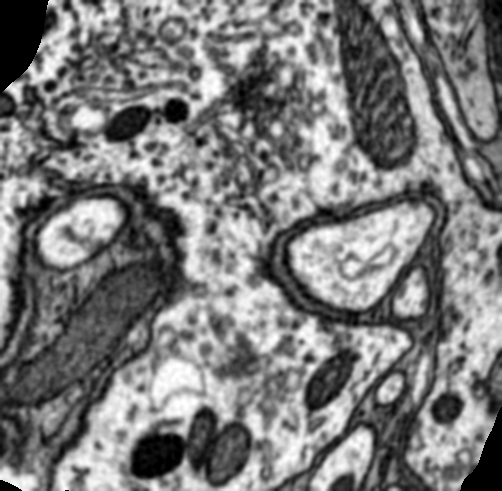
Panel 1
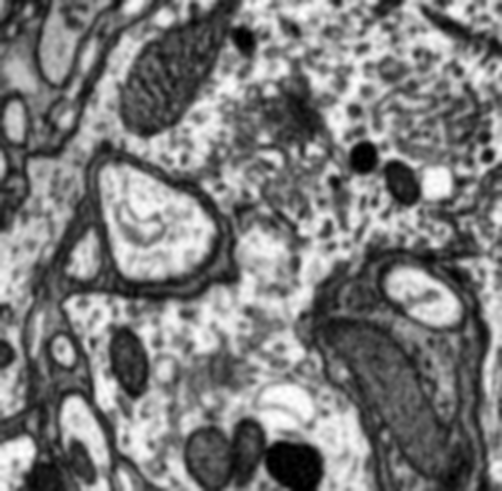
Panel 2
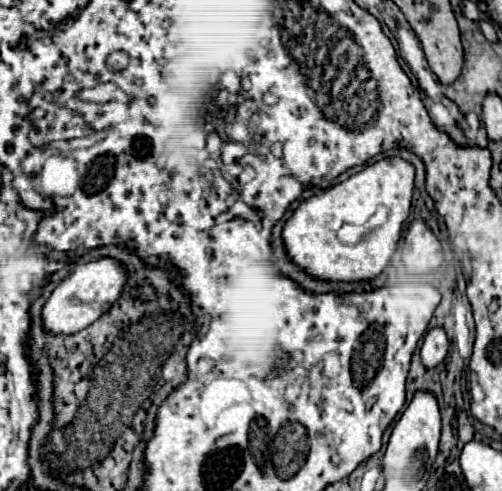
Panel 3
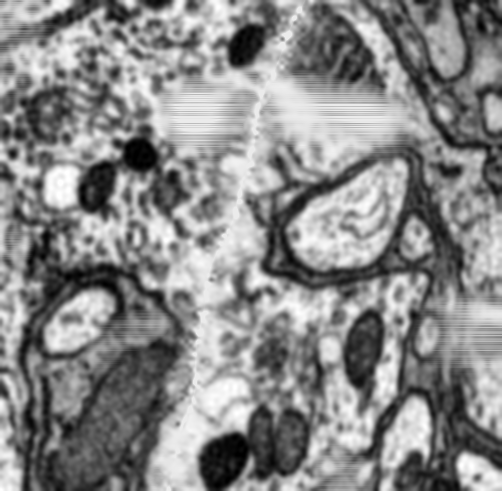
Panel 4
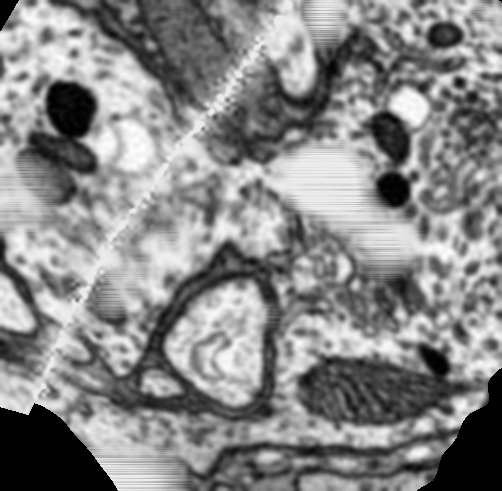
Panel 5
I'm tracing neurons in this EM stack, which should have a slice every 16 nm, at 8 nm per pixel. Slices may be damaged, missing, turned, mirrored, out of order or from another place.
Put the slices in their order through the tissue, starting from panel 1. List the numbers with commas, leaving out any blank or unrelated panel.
1, 3, 2, 5, 4

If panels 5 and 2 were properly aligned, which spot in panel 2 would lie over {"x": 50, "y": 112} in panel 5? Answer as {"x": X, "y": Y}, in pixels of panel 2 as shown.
{"x": 282, "y": 480}

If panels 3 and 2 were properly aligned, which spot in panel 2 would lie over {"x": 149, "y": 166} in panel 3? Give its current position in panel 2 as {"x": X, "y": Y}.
{"x": 357, "y": 176}

